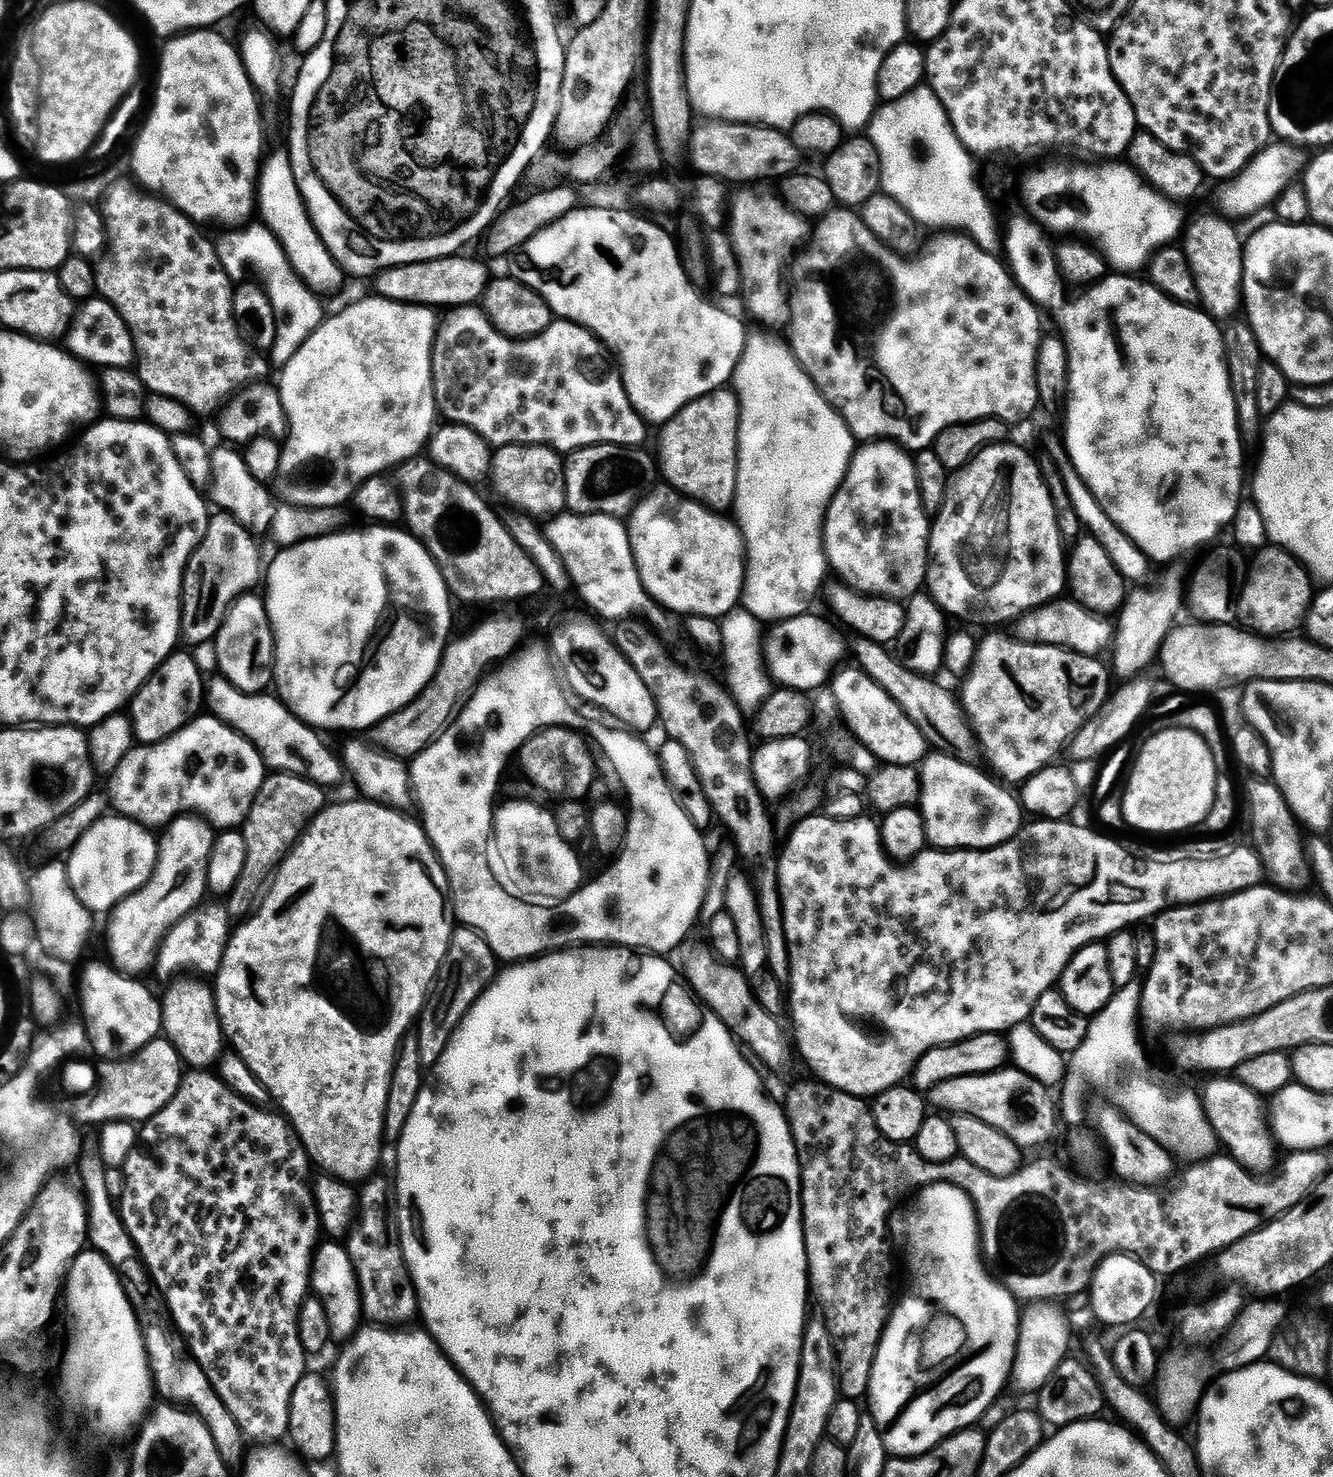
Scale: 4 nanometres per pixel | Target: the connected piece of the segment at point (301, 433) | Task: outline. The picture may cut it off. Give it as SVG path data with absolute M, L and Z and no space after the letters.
M375 294L356 301L360 305L360 336L368 336L368 344L356 340L356 336L328 336L324 325L320 324L279 373L280 397L288 415L288 440L291 444L312 444L312 450L316 452L316 460L298 466L290 477L293 483L290 500L298 508L347 505L347 500L349 503L355 497L360 485L372 476L388 472L380 460L372 460L372 456L356 456L356 436L360 436L360 432L364 432L364 448L368 448L368 440L376 440L376 436L368 436L368 432L376 432L376 428L368 428L368 424L360 428L360 420L376 420L376 400L380 400L380 348L372 344L372 336L384 336L384 456L396 456L400 465L417 459L425 451L438 424L432 385L432 348L436 345L437 313L419 304L399 304Z

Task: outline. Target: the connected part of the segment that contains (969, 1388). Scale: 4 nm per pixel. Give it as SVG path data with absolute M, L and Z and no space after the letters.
M938 1183L929 1184L928 1187L920 1189L915 1200L916 1205L913 1206L912 1213L908 1216L908 1264L912 1267L912 1285L909 1286L904 1301L901 1304L899 1301L888 1317L888 1325L884 1327L884 1333L874 1358L874 1366L870 1374L870 1386L866 1397L866 1404L872 1407L872 1416L870 1412L871 1423L875 1424L880 1432L887 1455L897 1459L915 1459L917 1456L924 1456L926 1453L932 1452L942 1441L977 1425L974 1423L991 1408L1003 1392L1006 1384L1009 1385L1012 1364L1015 1362L1016 1347L1019 1344L1022 1317L1022 1308L1016 1297L989 1271L982 1259L980 1222L972 1198L952 1184Z

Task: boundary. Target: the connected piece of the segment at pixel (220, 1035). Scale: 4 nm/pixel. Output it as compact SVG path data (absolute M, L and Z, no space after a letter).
M200 978L194 979L196 980L176 980L165 990L164 996L162 992L162 1032L176 1047L180 1059L189 1069L208 1070L219 1061L225 1051L224 1027L220 1025L213 985L203 984L205 981Z

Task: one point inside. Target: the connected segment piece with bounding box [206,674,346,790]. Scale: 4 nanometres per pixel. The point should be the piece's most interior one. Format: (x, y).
(286, 744)

